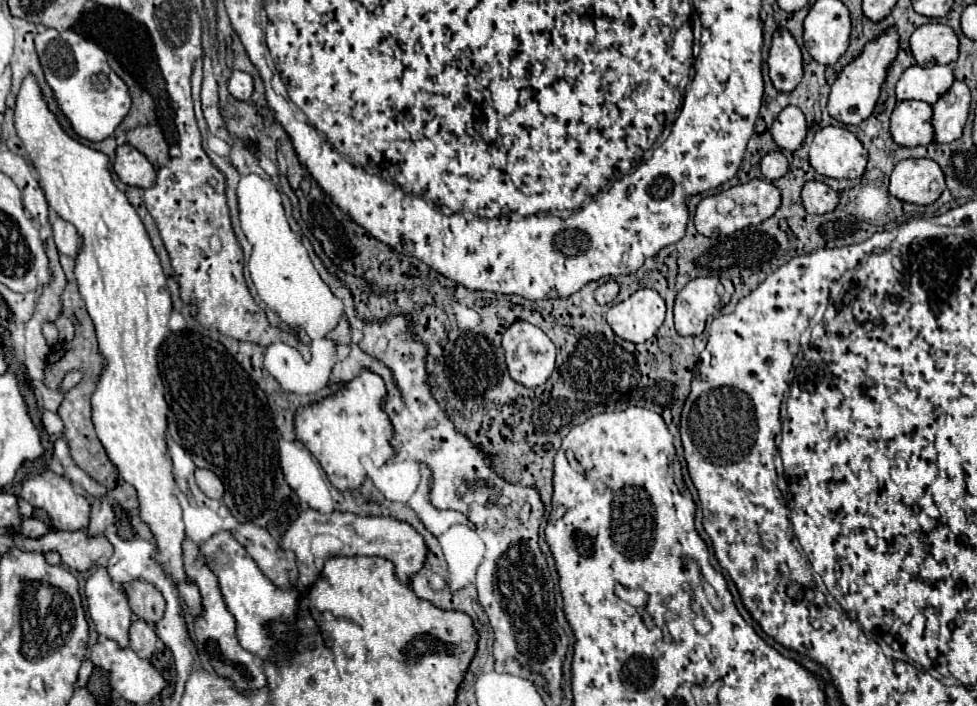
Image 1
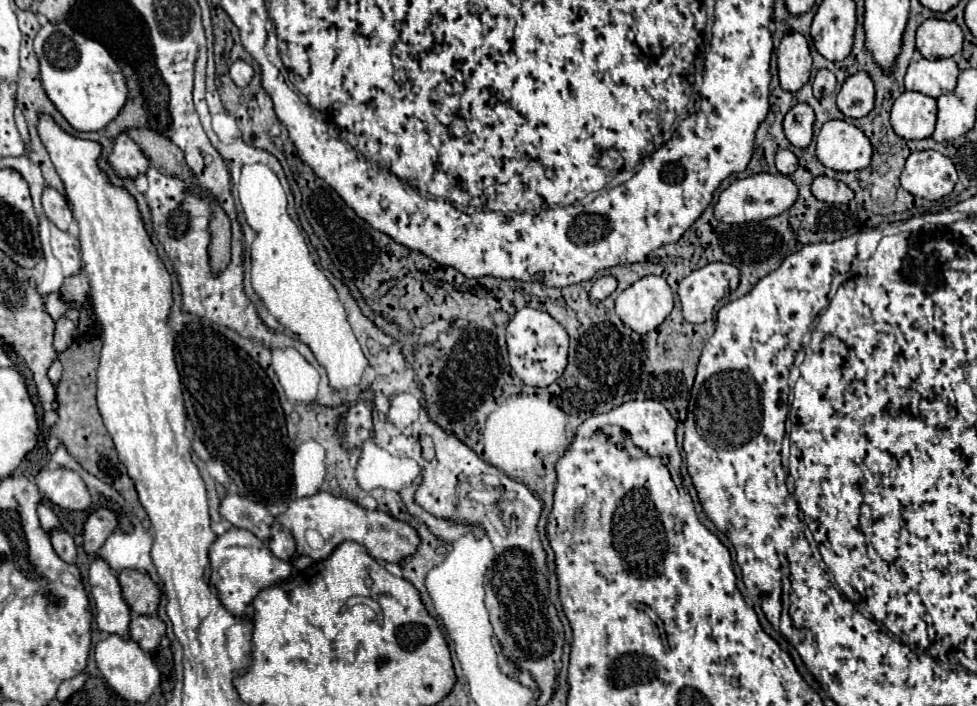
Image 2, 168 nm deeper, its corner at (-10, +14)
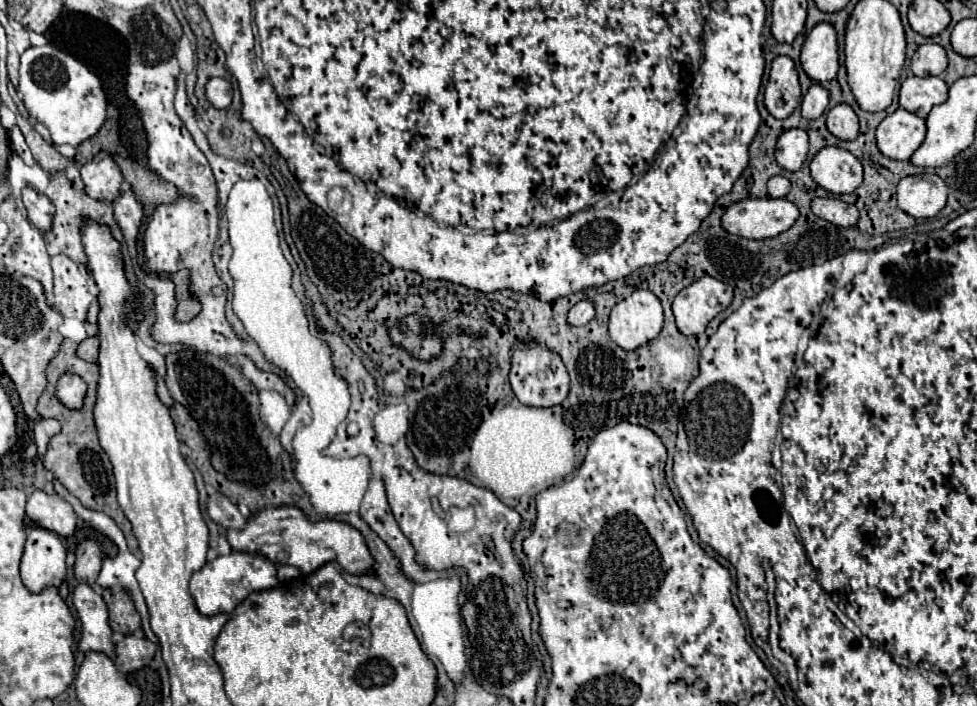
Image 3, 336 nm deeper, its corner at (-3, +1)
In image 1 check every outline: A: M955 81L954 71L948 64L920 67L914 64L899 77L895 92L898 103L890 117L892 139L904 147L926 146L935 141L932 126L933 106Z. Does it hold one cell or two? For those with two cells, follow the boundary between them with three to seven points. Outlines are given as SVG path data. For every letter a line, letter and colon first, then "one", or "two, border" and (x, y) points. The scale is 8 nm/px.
A: two, border (898, 102), (904, 99), (917, 99), (928, 102), (932, 106)

